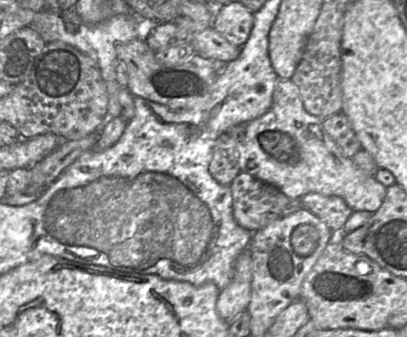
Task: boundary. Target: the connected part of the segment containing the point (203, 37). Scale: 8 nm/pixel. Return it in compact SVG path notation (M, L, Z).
M211 27L194 33L190 43L196 54L220 65L235 60L241 52L241 47L231 44Z

